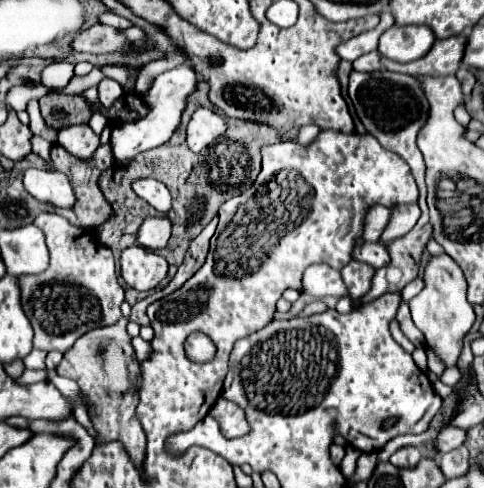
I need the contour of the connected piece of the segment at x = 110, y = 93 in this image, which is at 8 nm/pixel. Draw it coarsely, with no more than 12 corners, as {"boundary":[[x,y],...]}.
{"boundary":[[103,80],[99,100],[107,108],[123,94],[113,80]]}

